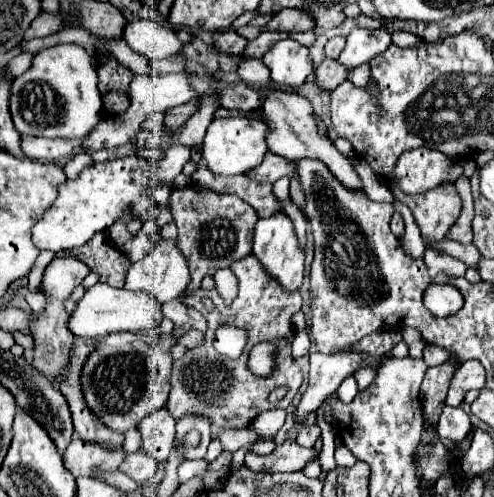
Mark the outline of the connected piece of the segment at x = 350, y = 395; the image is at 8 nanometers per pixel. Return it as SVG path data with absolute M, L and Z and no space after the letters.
M353 376L345 378L343 384L341 384L339 390L337 390L337 394L339 394L339 398L341 398L343 402L351 402L351 400L357 396L357 392L359 392L359 386L357 386L357 380L355 380Z

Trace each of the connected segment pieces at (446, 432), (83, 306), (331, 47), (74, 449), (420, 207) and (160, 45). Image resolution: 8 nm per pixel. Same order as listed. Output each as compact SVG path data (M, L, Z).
M445 406L443 408L439 422L437 422L437 430L439 430L441 438L447 438L451 442L459 442L469 432L469 428L471 428L471 420L461 406L457 406L457 408Z
M97 282L93 288L85 290L85 296L81 302L77 302L77 310L69 318L69 330L75 336L85 338L101 338L111 332L139 332L157 328L163 320L161 304L153 298L153 294L143 290L125 290L125 288L113 288L109 284Z
M335 36L335 38L331 38L331 40L325 44L325 54L327 54L329 58L337 58L337 56L343 52L343 48L345 48L345 38L343 38L343 36Z
M75 438L65 450L65 466L75 476L93 476L95 470L117 470L125 460L123 446L109 448L99 442Z
M445 182L419 196L407 196L401 190L393 192L397 200L409 206L409 210L413 212L427 246L447 240L447 232L461 212L461 198L453 182Z
M155 20L129 22L123 30L123 38L133 52L149 60L167 58L181 50L181 40L177 34L171 28L157 24Z

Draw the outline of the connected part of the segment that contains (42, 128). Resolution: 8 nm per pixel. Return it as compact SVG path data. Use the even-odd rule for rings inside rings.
M57 44L35 54L31 68L11 84L11 114L19 134L85 138L105 116L93 58L77 44Z

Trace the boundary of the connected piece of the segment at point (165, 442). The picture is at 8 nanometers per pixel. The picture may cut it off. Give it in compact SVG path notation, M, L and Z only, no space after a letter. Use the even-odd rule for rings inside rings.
M167 408L149 414L147 418L143 418L143 422L139 422L137 428L143 438L141 450L147 450L147 454L157 460L169 456L169 450L175 442L175 418L171 418Z

